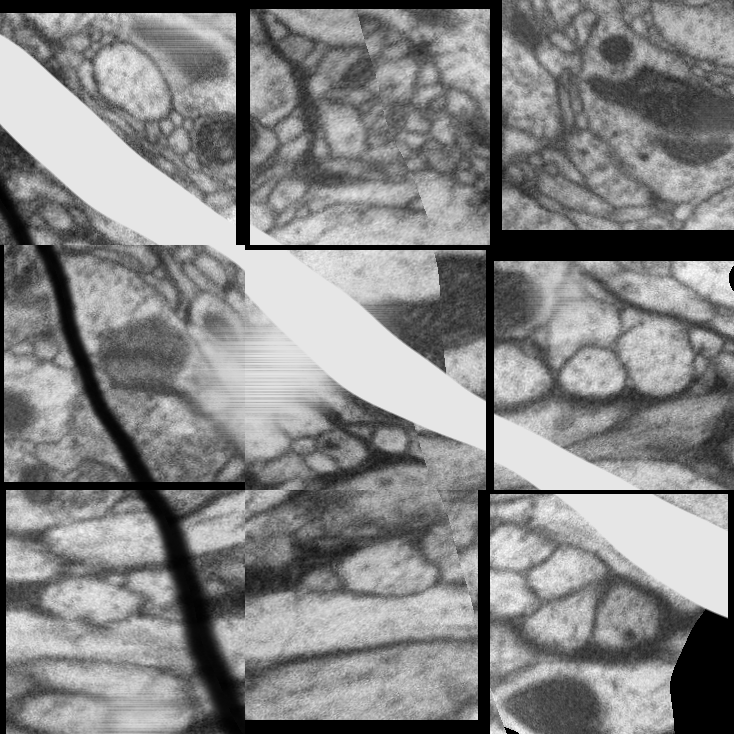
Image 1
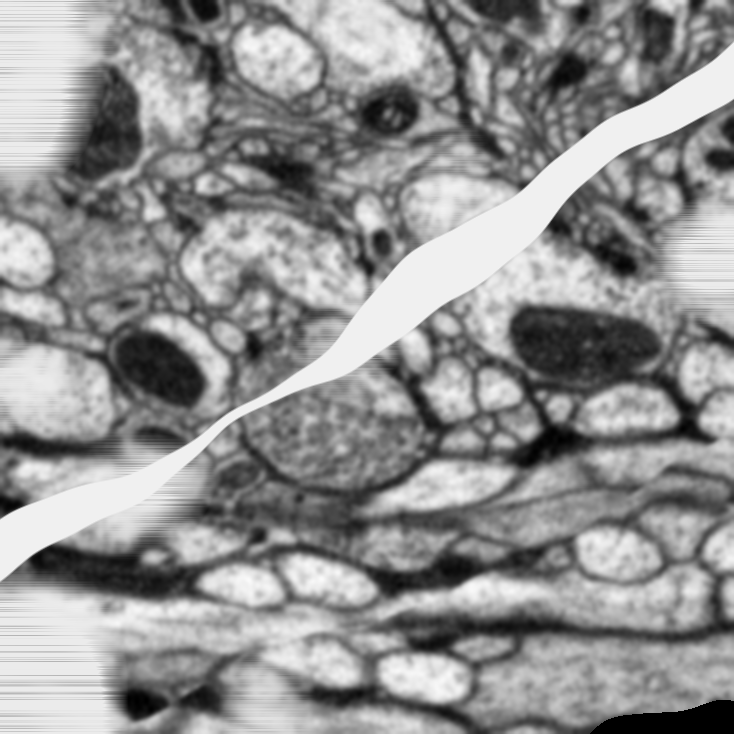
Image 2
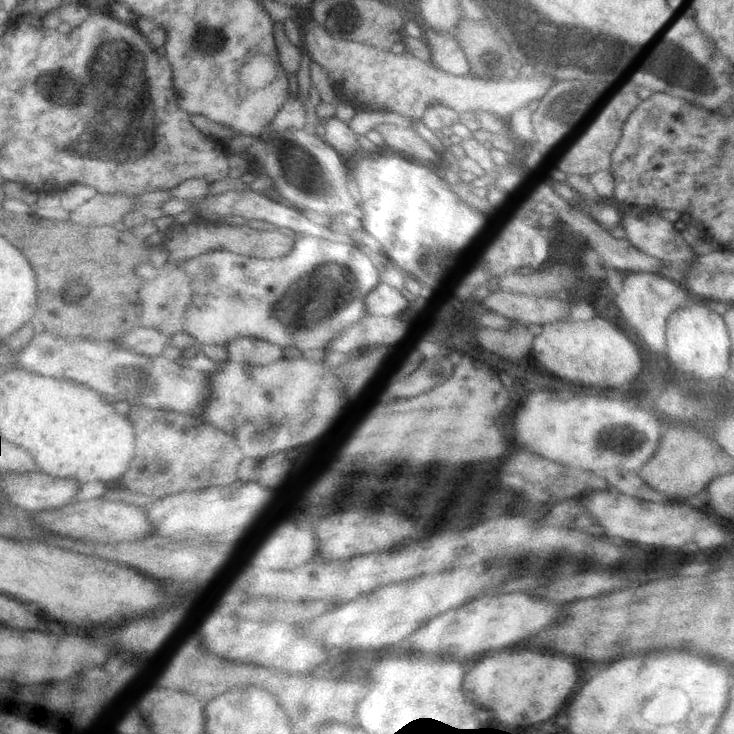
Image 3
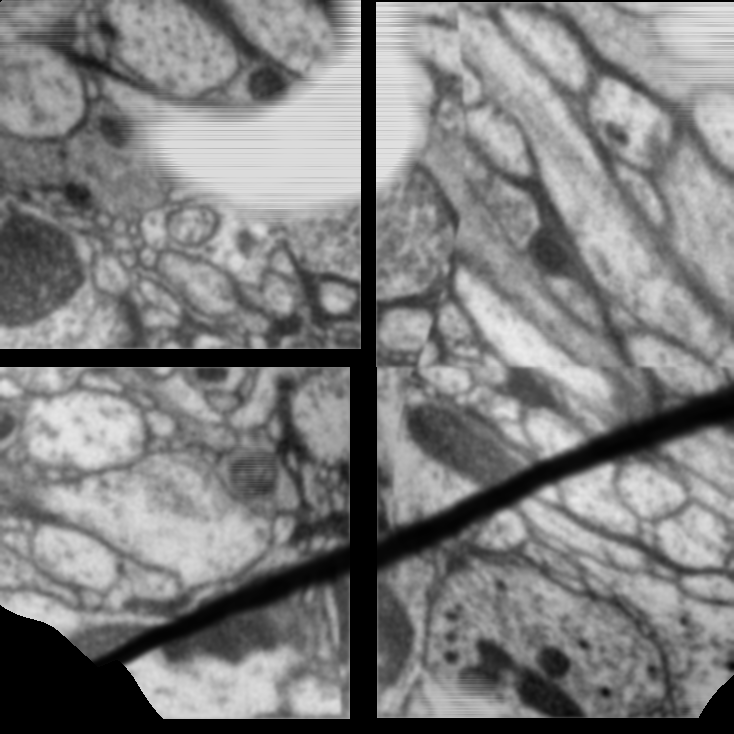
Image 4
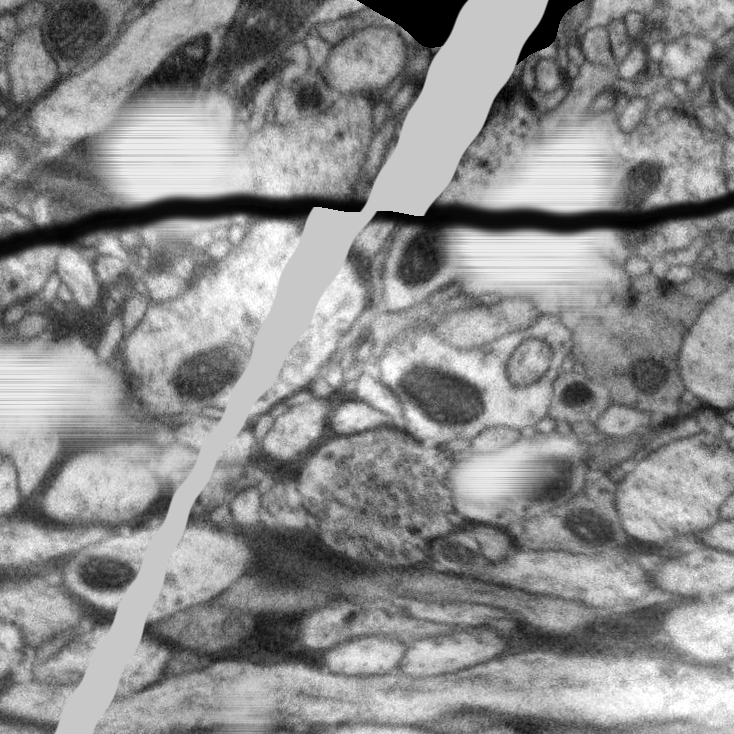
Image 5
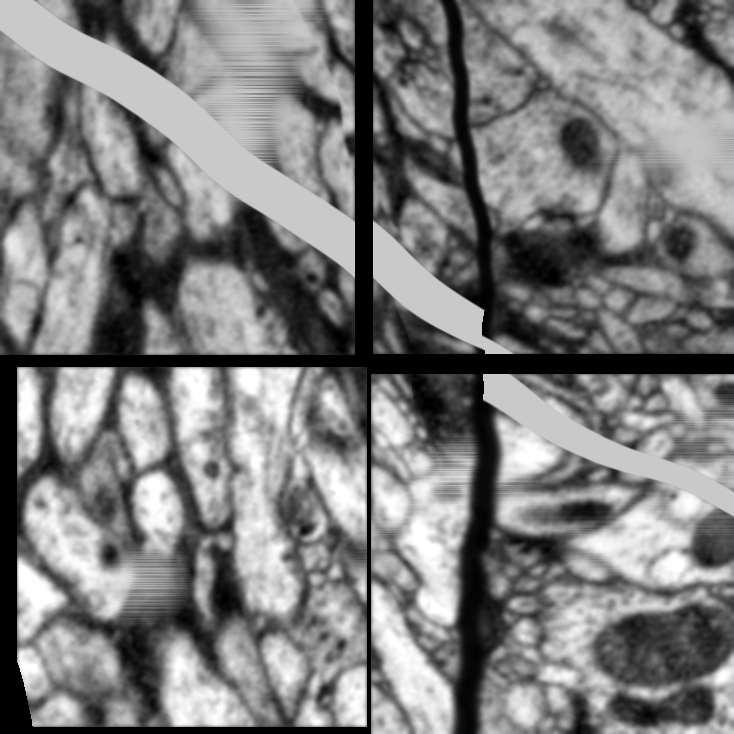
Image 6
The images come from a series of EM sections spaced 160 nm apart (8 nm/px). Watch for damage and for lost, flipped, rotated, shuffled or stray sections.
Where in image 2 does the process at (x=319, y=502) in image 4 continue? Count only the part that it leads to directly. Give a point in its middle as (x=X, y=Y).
(x=385, y=168)

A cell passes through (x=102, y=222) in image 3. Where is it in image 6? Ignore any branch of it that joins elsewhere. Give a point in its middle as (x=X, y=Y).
(x=523, y=707)

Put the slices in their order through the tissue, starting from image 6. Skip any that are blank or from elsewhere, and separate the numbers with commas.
6, 3, 5, 4, 2, 1

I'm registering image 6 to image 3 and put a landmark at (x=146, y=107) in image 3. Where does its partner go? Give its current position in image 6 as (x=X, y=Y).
(x=654, y=611)

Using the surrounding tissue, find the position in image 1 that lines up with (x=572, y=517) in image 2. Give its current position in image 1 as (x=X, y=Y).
(x=406, y=514)

